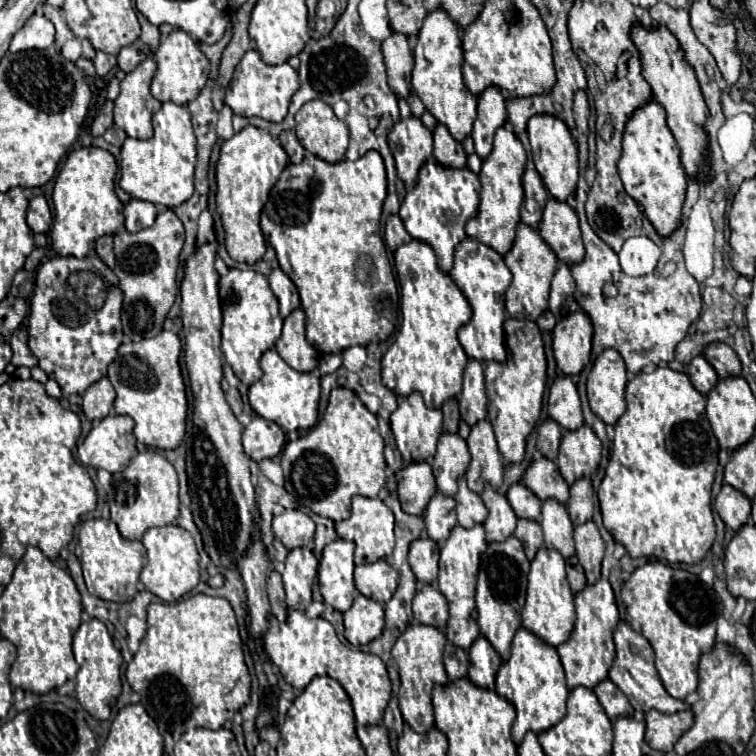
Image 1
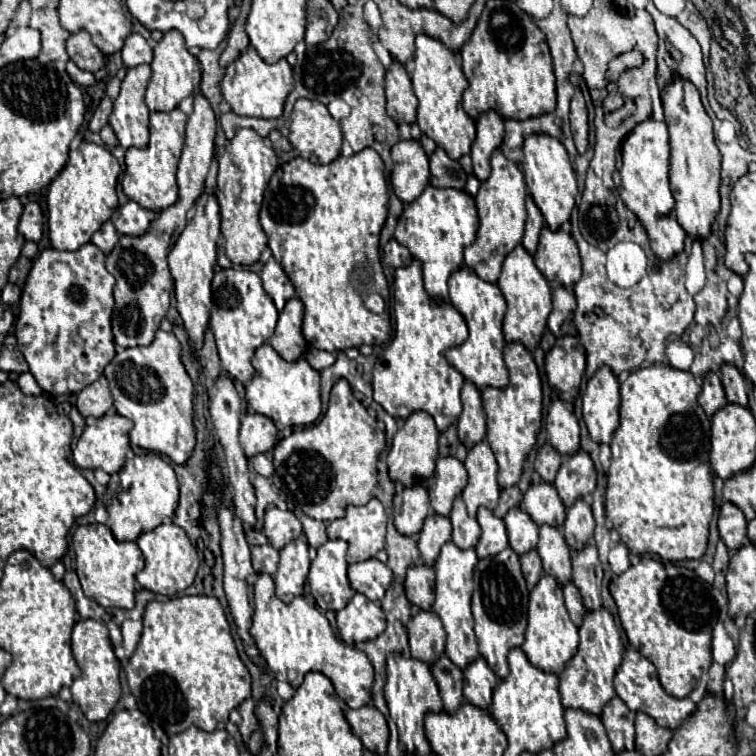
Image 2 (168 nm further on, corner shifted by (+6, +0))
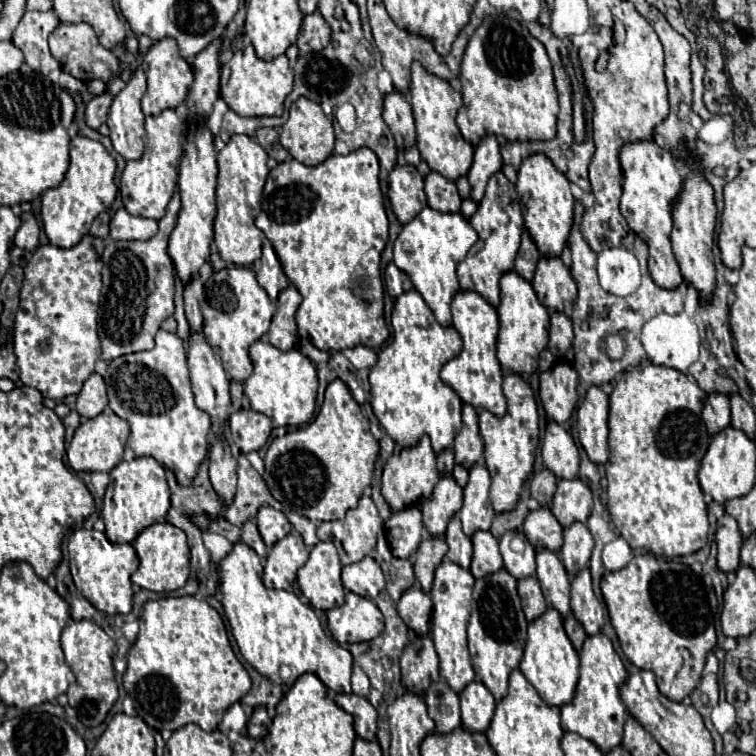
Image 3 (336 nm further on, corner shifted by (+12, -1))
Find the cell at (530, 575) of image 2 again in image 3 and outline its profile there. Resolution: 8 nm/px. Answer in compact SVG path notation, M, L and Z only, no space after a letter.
M536 577L518 581L518 593L520 593L524 615L528 623L532 623L536 617L540 617L546 611L546 601L544 601L544 595L542 595L542 589Z

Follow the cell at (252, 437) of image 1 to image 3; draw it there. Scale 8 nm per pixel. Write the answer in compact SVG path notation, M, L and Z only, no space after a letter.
M240 409L230 415L228 427L230 427L230 441L236 443L242 453L250 453L258 451L268 441L272 433L272 419L252 409Z

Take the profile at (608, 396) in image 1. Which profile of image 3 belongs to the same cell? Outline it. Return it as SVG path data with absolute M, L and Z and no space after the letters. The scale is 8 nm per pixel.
M590 387L578 409L578 439L592 463L608 461L608 395L600 387Z

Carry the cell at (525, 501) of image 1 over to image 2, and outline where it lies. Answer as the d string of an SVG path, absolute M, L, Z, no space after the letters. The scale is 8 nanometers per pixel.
M510 508L508 514L504 516L504 524L508 530L510 546L518 552L524 554L532 548L536 548L538 542L538 526L522 508Z

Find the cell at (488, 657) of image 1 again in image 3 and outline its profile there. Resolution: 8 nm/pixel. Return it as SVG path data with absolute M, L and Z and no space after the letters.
M472 681L460 693L460 705L462 705L462 727L468 729L470 733L484 733L496 709L492 693L480 681Z

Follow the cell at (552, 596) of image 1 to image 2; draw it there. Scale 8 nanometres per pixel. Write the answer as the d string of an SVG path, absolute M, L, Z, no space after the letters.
M544 572L540 576L538 584L530 592L528 628L526 628L522 652L540 670L558 674L564 668L564 664L574 656L576 648L578 648L578 628L568 618L568 612L564 606L564 596L562 596L562 586L558 584L558 580L554 580L554 576Z

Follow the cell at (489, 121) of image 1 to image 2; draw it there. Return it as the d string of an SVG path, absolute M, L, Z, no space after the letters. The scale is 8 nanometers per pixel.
M496 110L482 112L476 120L476 140L472 144L470 156L474 162L474 174L478 180L490 176L490 156L502 144L504 120Z

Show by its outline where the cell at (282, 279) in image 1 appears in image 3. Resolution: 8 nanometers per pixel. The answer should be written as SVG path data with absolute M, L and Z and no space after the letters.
M266 239L264 245L262 245L262 259L260 259L260 263L262 263L262 265L260 265L260 271L256 273L256 279L258 279L258 283L266 289L268 297L270 297L272 301L276 301L278 293L284 291L284 289L290 285L290 281L288 281L288 277L286 277L282 265L280 265L280 261L278 261L278 257L276 257L276 251L274 251L272 245L268 243L268 239Z

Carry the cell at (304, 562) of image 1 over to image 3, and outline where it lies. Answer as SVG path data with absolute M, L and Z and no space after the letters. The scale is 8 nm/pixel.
M296 533L276 541L266 559L262 583L270 589L290 589L296 579L296 571L308 561L308 555L310 547L306 547L302 537Z

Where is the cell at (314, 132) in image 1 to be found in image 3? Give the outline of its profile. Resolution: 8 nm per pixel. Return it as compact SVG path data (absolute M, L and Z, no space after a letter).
M300 97L296 103L292 103L290 117L282 125L280 143L300 163L320 165L334 151L334 127L332 127L332 121L324 115L324 111L322 111L322 107L318 103L306 99L306 97Z

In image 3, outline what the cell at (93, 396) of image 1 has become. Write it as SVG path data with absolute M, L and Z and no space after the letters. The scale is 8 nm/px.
M92 373L88 377L88 381L84 383L82 391L78 393L78 401L76 401L76 411L90 419L96 417L98 413L104 411L104 407L108 405L108 397L106 397L106 383L98 373Z

